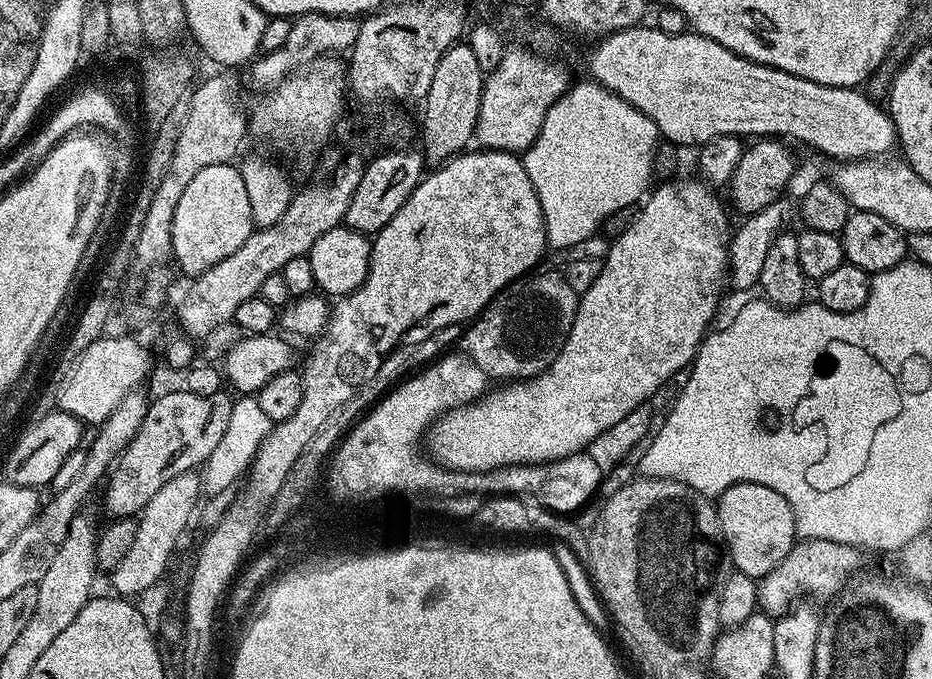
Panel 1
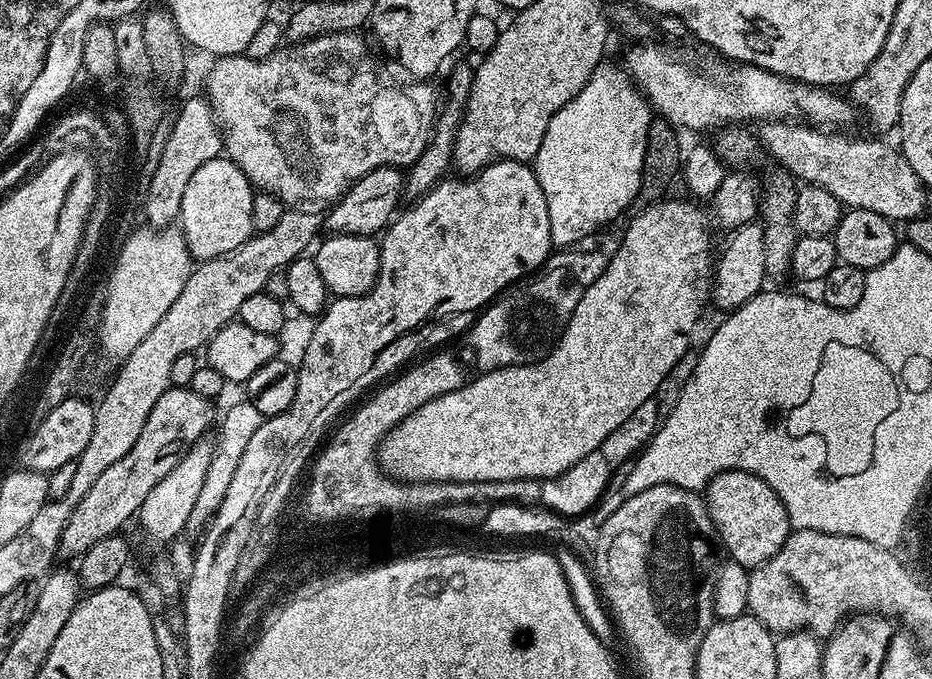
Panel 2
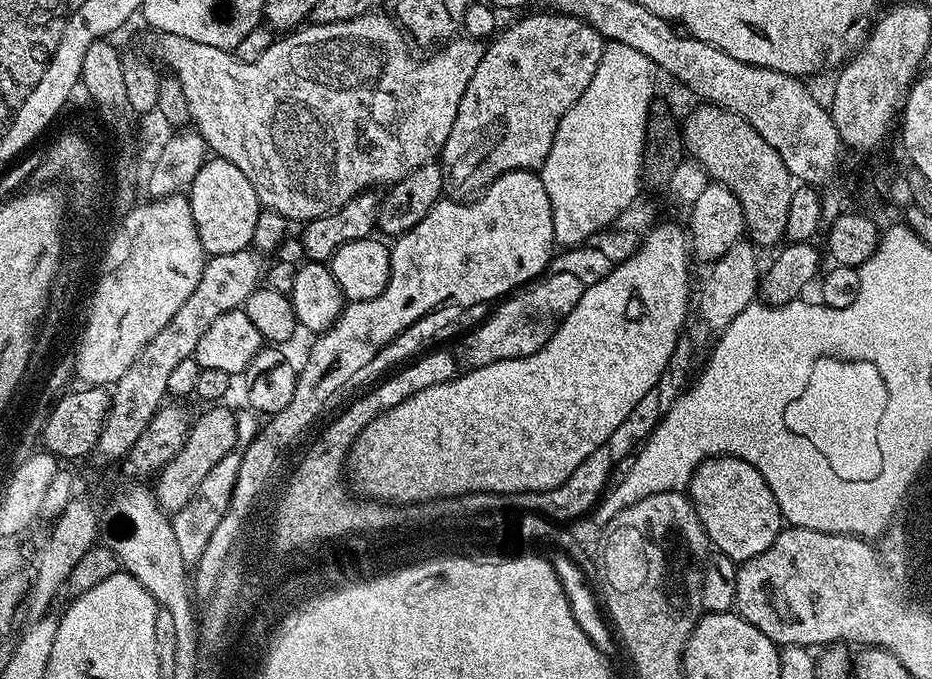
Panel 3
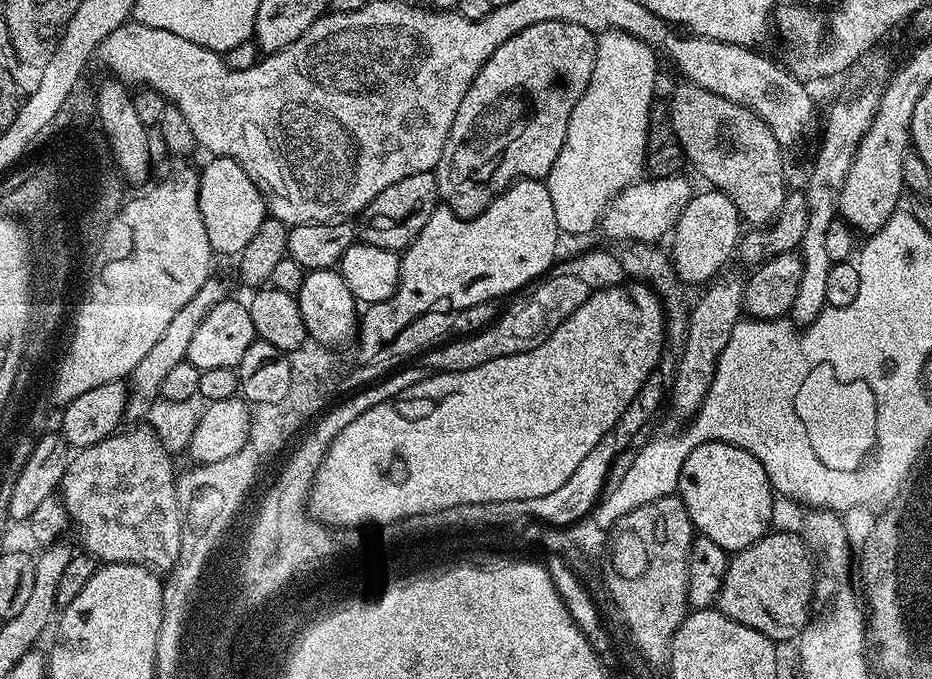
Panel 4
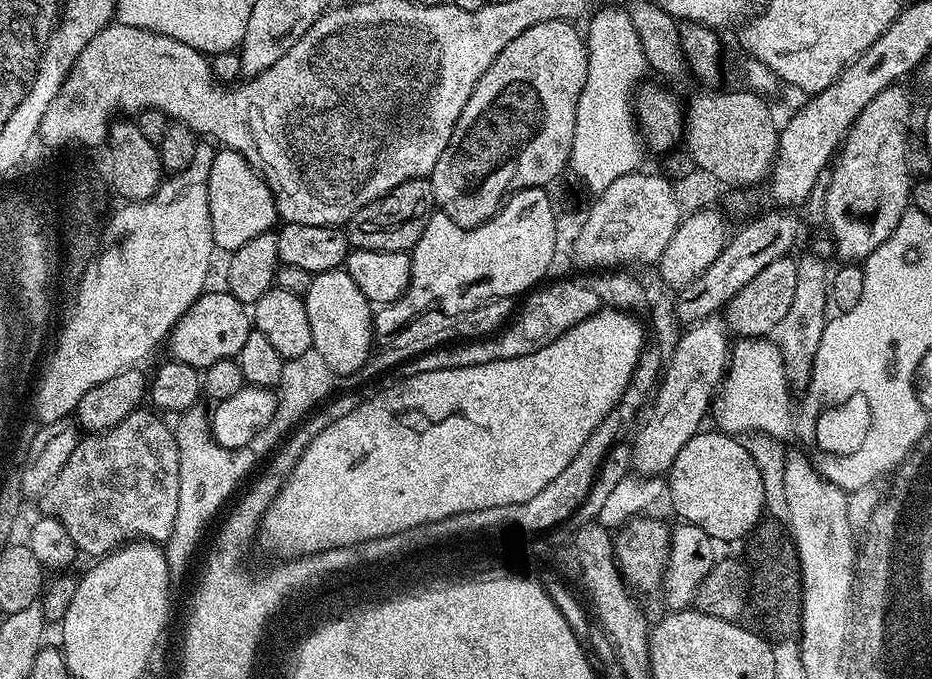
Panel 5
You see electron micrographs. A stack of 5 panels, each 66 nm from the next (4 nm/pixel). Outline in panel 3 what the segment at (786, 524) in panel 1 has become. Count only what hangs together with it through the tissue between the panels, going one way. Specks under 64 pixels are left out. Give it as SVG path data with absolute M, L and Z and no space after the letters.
M711 456L703 460L690 478L686 495L706 530L711 547L734 562L762 554L781 532L780 507L770 486L766 486L766 478L750 462L742 462L742 458Z

